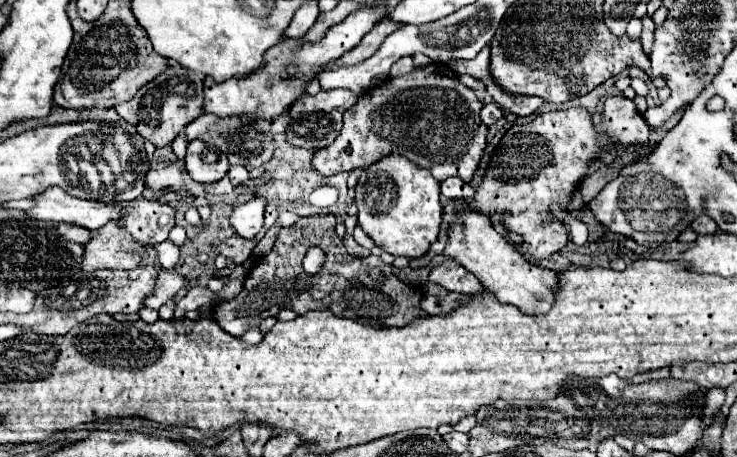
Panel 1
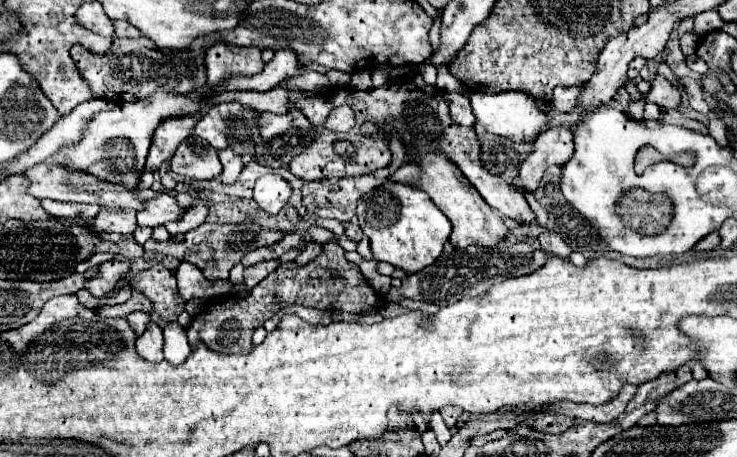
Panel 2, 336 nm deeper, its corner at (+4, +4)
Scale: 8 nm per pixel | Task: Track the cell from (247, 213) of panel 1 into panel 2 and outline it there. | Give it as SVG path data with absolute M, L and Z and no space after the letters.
M268 173L256 181L254 187L254 201L270 215L276 215L290 199L292 187L274 173Z

